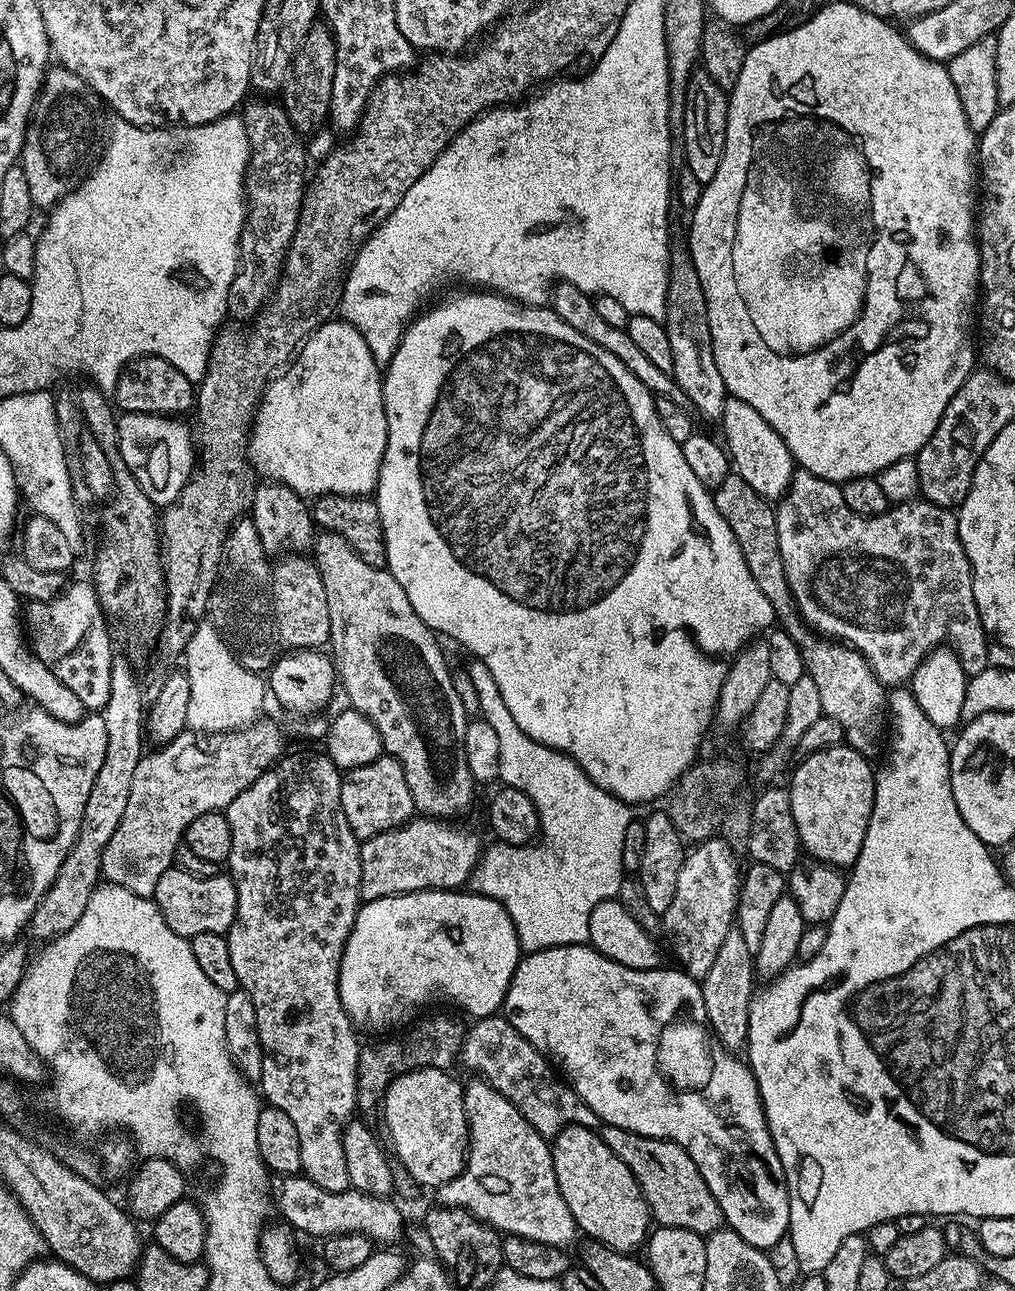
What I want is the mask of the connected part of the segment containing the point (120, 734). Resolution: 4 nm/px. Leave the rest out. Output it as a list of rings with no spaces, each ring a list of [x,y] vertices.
[[[120,654],[113,655],[110,666],[110,702],[102,710],[102,723],[106,726],[106,758],[102,758],[102,770],[94,778],[90,798],[86,798],[86,810],[82,814],[76,841],[70,846],[66,858],[60,863],[54,882],[40,899],[30,921],[30,933],[39,942],[55,940],[66,934],[86,910],[90,894],[102,880],[102,854],[106,842],[114,838],[122,814],[126,814],[126,798],[130,798],[130,785],[140,757],[146,747],[146,698],[140,689],[140,680],[132,669],[132,664]]]

